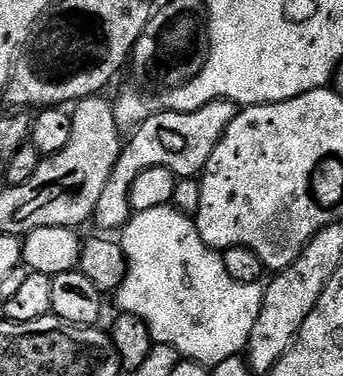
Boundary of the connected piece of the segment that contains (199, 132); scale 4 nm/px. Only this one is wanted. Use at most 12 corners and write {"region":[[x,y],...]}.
{"region":[[238,105],[158,110],[124,141],[92,223],[129,223],[131,182],[204,172]]}

